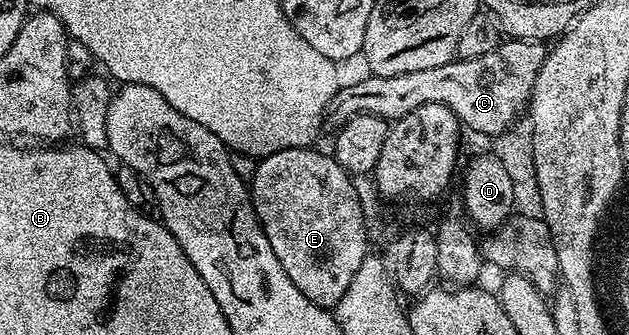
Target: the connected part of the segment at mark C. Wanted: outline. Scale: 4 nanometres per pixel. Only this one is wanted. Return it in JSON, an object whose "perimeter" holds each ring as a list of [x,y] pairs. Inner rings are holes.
{"perimeter":[[[506,40],[497,46],[488,56],[483,58],[458,58],[448,64],[440,64],[440,68],[420,68],[420,72],[404,72],[400,76],[365,76],[351,86],[343,85],[338,91],[328,111],[329,125],[341,128],[349,118],[357,118],[360,114],[370,114],[373,118],[393,120],[408,116],[408,112],[421,108],[424,104],[444,104],[452,108],[459,123],[478,134],[499,136],[507,133],[518,117],[527,113],[530,94],[534,91],[536,76],[546,60],[548,50],[538,40]]]}

